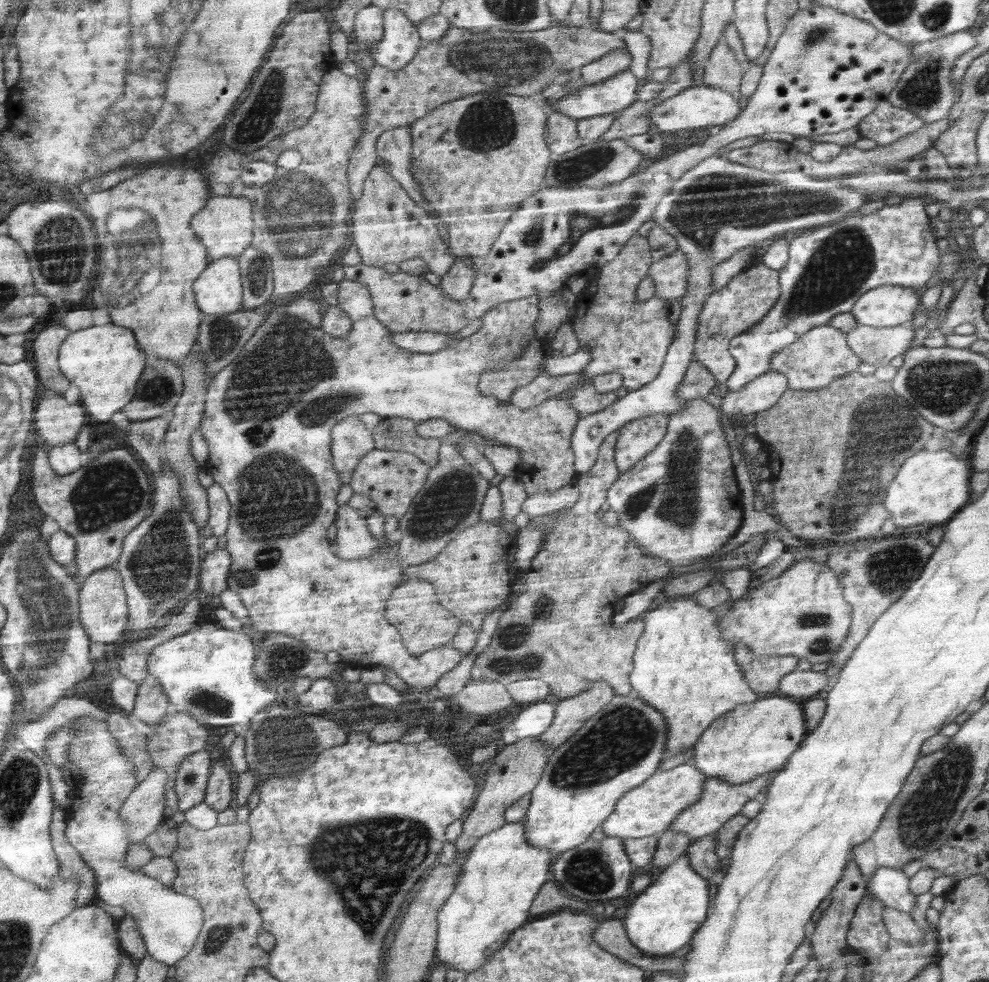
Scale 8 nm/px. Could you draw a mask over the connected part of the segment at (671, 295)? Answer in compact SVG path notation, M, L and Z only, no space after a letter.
M674 250L670 256L656 260L650 265L647 278L653 283L654 297L667 302L682 298L688 291L689 269L686 256Z

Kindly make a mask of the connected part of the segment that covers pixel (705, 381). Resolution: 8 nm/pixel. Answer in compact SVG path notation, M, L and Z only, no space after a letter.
M691 358L684 379L676 387L676 396L682 398L682 400L690 400L698 397L705 398L709 392L712 392L712 388L717 383L704 365L698 364L694 358Z

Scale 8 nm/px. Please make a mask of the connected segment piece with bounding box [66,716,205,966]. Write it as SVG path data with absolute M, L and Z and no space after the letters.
M82 716L76 719L76 729L80 736L70 746L71 758L84 769L84 778L73 789L74 806L66 834L96 872L101 900L108 906L121 906L127 916L136 918L154 960L177 965L194 950L202 934L205 908L196 898L148 876L143 869L132 870L126 866L126 857L133 845L130 826L122 818L122 807L140 785L136 766L123 756L124 748L108 721Z

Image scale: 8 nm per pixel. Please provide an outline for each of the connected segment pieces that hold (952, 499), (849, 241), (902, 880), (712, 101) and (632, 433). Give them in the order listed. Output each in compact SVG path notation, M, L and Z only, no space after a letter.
M926 447L918 452L918 456L906 460L902 476L894 480L890 496L886 496L886 508L890 508L895 525L906 528L923 523L938 525L938 522L947 522L948 518L954 517L954 514L968 503L970 474L972 464L968 464L968 460L954 456L948 450L930 452Z
M907 195L899 203L790 238L789 260L780 271L781 296L777 304L750 331L729 342L729 351L738 365L725 382L728 392L736 392L770 371L774 353L834 316L851 312L853 304L866 292L886 285L918 288L934 276L940 254L926 214L926 200Z
M878 868L870 882L866 881L865 889L866 893L871 892L875 898L882 900L886 907L909 915L916 908L917 895L910 891L909 877L902 870Z
M702 82L682 91L681 94L672 96L658 106L650 110L650 121L655 132L664 133L667 131L675 132L686 128L703 128L710 126L718 129L725 124L734 121L740 115L740 104L734 99L734 95L718 87L712 87Z
M654 414L642 419L628 422L620 427L617 440L616 463L621 474L628 472L632 465L644 458L661 442L668 426L668 418Z

